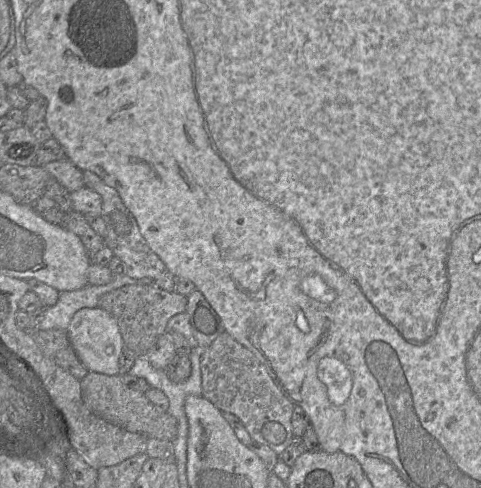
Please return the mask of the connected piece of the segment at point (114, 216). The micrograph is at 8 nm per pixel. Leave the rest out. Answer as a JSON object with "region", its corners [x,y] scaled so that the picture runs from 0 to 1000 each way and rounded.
{"region":[[[175,350],[177,381],[195,389],[212,404],[210,445],[220,459],[218,504],[233,512],[262,543],[262,564],[279,572],[320,574],[345,557],[345,545],[331,525],[320,518],[293,482],[289,463],[274,436],[258,420],[245,393],[189,350]]]}

